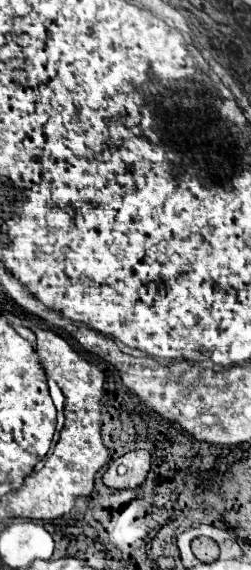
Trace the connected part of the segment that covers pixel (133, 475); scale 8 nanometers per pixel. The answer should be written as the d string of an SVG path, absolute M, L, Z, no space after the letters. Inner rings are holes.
M130 451L130 453L126 453L126 455L122 455L122 457L118 457L116 461L110 463L102 481L108 487L114 487L114 489L138 487L146 479L150 463L152 463L152 459L150 459L148 451ZM118 465L126 465L128 471L124 475L118 475L118 471L116 471Z

